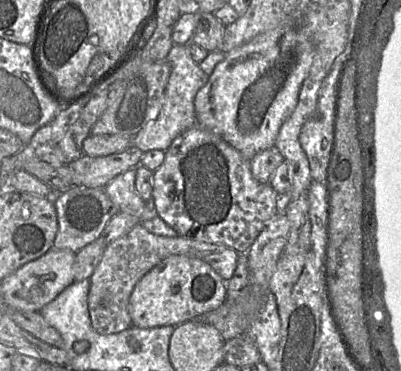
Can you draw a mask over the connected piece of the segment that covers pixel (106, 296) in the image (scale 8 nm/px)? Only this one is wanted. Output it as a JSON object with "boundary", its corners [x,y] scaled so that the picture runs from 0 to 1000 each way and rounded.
{"boundary":[[[354,601],[322,628],[269,658],[252,706],[224,747],[219,841],[227,879],[249,903],[299,898],[329,879],[319,844],[322,803],[337,768],[379,722],[431,687],[499,698],[521,712],[561,757],[571,757],[589,725],[596,682],[584,671],[466,639],[397,636],[372,625]]]}

